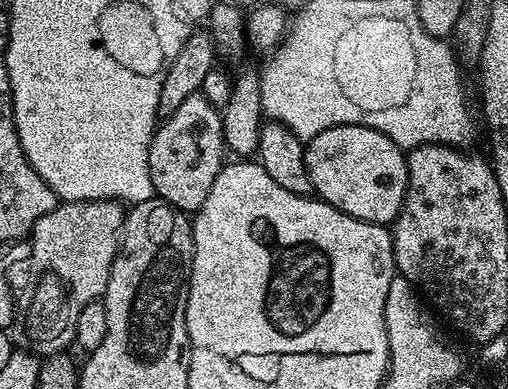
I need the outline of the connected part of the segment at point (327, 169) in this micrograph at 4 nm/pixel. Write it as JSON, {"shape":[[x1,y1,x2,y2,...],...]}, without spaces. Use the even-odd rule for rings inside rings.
{"shape":[[361,125,330,127,307,142,304,166,315,196,354,219,391,226,404,205,408,190,406,153,382,131]]}

